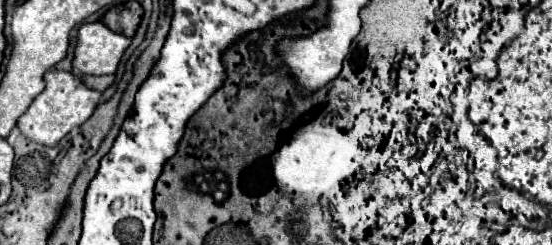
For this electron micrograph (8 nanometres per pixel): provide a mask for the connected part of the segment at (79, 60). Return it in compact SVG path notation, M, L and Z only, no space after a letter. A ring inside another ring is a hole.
M101 21L83 23L77 31L73 71L81 75L113 75L129 45L131 39L113 33Z

